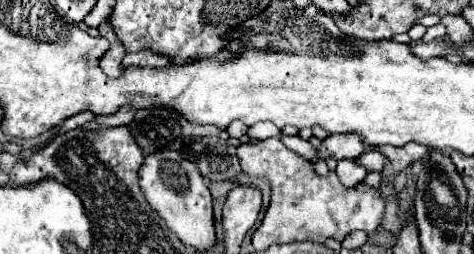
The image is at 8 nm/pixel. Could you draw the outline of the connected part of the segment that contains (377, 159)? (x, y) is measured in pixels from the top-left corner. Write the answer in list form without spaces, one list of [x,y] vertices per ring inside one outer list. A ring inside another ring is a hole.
[[[369,149],[369,151],[365,151],[365,153],[357,159],[357,163],[365,165],[369,171],[381,171],[383,165],[385,165],[385,161],[387,161],[387,157],[385,157],[379,149]]]

